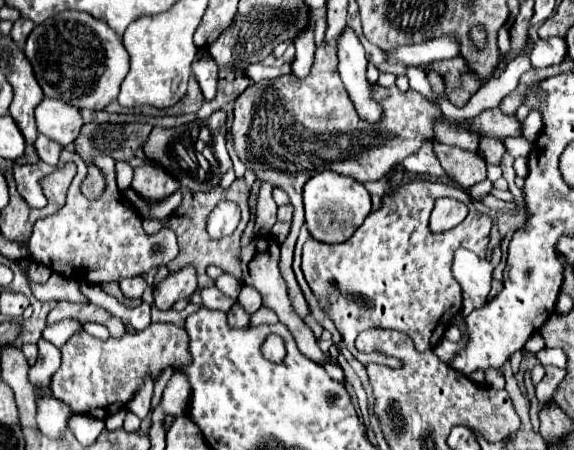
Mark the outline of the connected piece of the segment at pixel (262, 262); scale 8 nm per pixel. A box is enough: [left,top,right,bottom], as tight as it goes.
[240,236,340,366]

